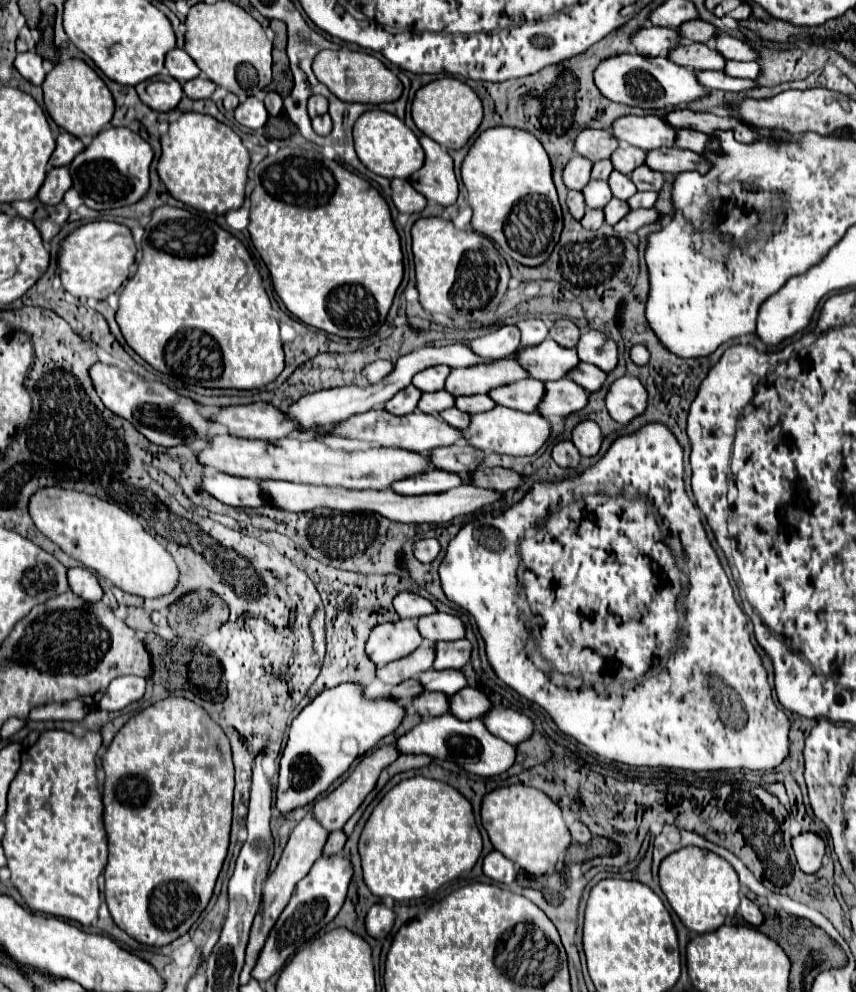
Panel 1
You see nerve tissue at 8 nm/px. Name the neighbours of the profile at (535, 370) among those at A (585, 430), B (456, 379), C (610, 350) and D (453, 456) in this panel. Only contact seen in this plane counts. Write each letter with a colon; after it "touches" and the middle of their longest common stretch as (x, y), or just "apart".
A: apart
B: touches (522, 367)
C: touches (577, 354)
D: apart

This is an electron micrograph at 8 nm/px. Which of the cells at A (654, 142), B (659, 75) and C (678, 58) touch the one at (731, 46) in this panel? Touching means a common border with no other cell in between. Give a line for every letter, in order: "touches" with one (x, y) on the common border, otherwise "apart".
A: apart
B: apart
C: touches (719, 53)

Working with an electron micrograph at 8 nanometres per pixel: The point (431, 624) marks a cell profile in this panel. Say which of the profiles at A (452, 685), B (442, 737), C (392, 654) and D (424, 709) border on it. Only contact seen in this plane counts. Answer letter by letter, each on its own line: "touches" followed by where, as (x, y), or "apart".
A: apart
B: apart
C: touches (418, 631)
D: apart

